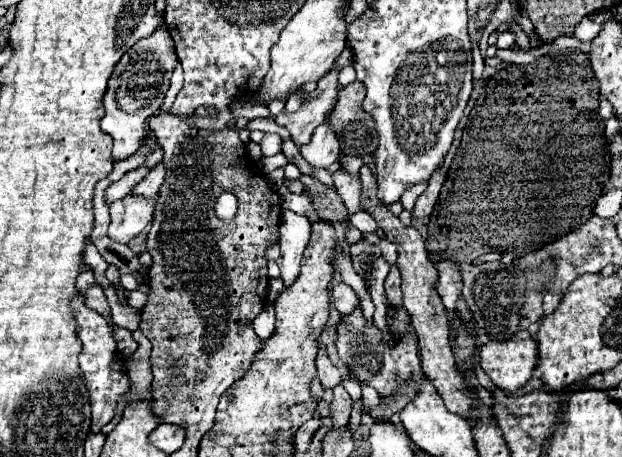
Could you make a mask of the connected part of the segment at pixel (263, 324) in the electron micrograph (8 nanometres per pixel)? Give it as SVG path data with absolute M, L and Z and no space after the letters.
M268 304L254 320L254 330L262 340L268 340L274 334L276 328L276 318L274 318L274 308Z

